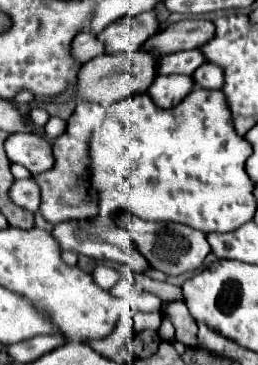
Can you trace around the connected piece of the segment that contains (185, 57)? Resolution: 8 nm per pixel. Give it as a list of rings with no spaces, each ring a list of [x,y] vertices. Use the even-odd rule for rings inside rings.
[[[197,49],[171,53],[171,55],[165,55],[159,59],[157,75],[173,75],[173,73],[191,75],[203,63],[205,63],[205,59],[203,59],[203,55],[199,55]]]

